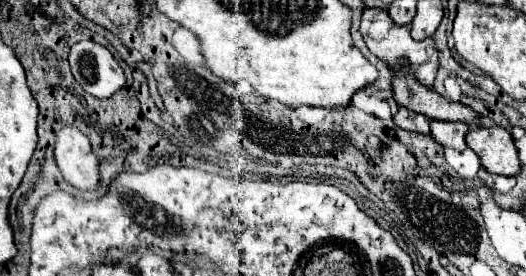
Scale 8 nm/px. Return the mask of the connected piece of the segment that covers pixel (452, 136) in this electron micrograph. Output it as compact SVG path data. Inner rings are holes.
M431 120L431 136L437 144L443 148L453 148L453 150L465 150L465 134L469 126L463 122L441 122L441 120Z

